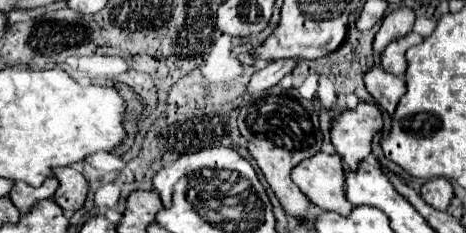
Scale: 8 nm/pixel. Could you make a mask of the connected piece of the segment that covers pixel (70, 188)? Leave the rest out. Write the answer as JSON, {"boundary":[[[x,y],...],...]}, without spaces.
{"boundary":[[[73,167],[67,169],[55,169],[55,179],[59,181],[59,189],[55,191],[55,203],[63,211],[77,211],[87,197],[87,179],[75,171]]]}

